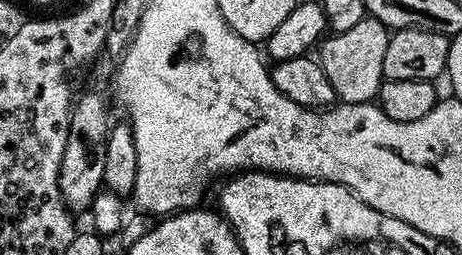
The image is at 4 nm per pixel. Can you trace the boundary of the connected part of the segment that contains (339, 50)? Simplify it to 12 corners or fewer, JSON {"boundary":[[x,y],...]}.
{"boundary":[[371,16],[319,43],[340,102],[372,102],[386,81],[388,27]]}

